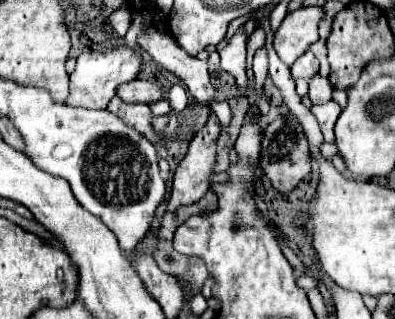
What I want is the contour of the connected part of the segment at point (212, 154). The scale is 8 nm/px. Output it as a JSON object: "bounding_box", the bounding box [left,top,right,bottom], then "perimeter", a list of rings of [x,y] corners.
{"bounding_box":[167,110,221,212],"perimeter":[[[211,110],[209,122],[193,136],[185,158],[177,166],[177,172],[173,176],[173,186],[171,186],[171,198],[167,202],[167,210],[175,212],[179,206],[195,204],[211,188],[211,176],[215,174],[215,162],[217,162],[217,140],[219,140],[219,134],[221,134],[221,124],[219,124],[215,112]]]}

